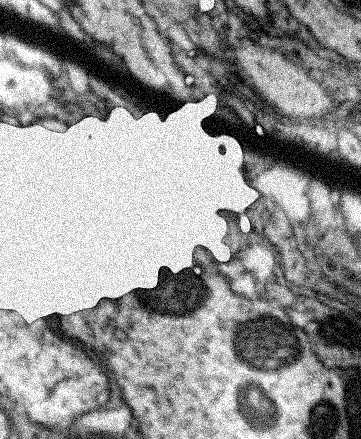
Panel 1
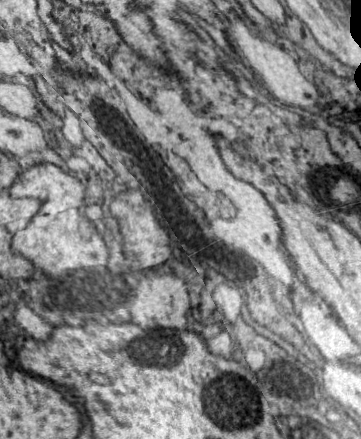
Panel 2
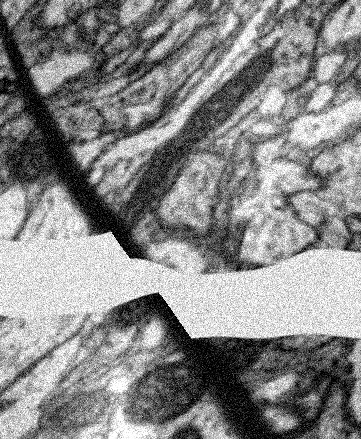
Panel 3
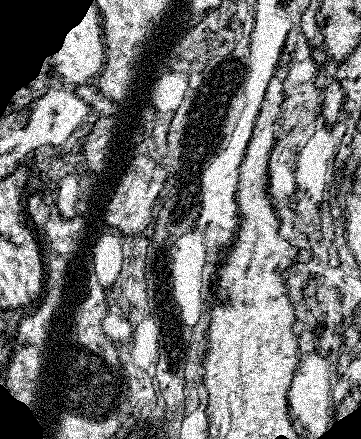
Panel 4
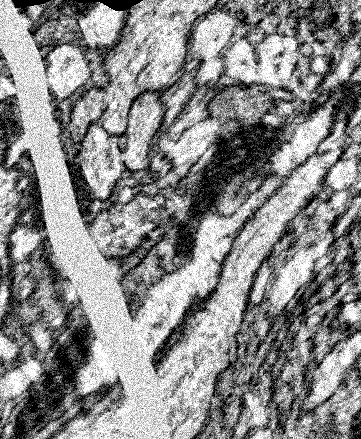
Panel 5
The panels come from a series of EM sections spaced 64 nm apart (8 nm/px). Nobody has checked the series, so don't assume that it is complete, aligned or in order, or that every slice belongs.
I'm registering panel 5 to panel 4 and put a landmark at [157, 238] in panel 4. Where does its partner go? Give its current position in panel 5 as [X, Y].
[141, 269]

